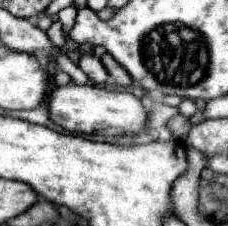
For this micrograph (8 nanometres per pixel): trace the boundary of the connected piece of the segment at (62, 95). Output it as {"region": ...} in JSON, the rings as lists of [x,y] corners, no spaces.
{"region":[[[66,84],[52,90],[48,98],[50,120],[64,130],[70,132],[86,132],[86,134],[134,134],[144,130],[146,124],[146,110],[140,98],[132,96],[130,92],[114,92],[97,85]]]}

